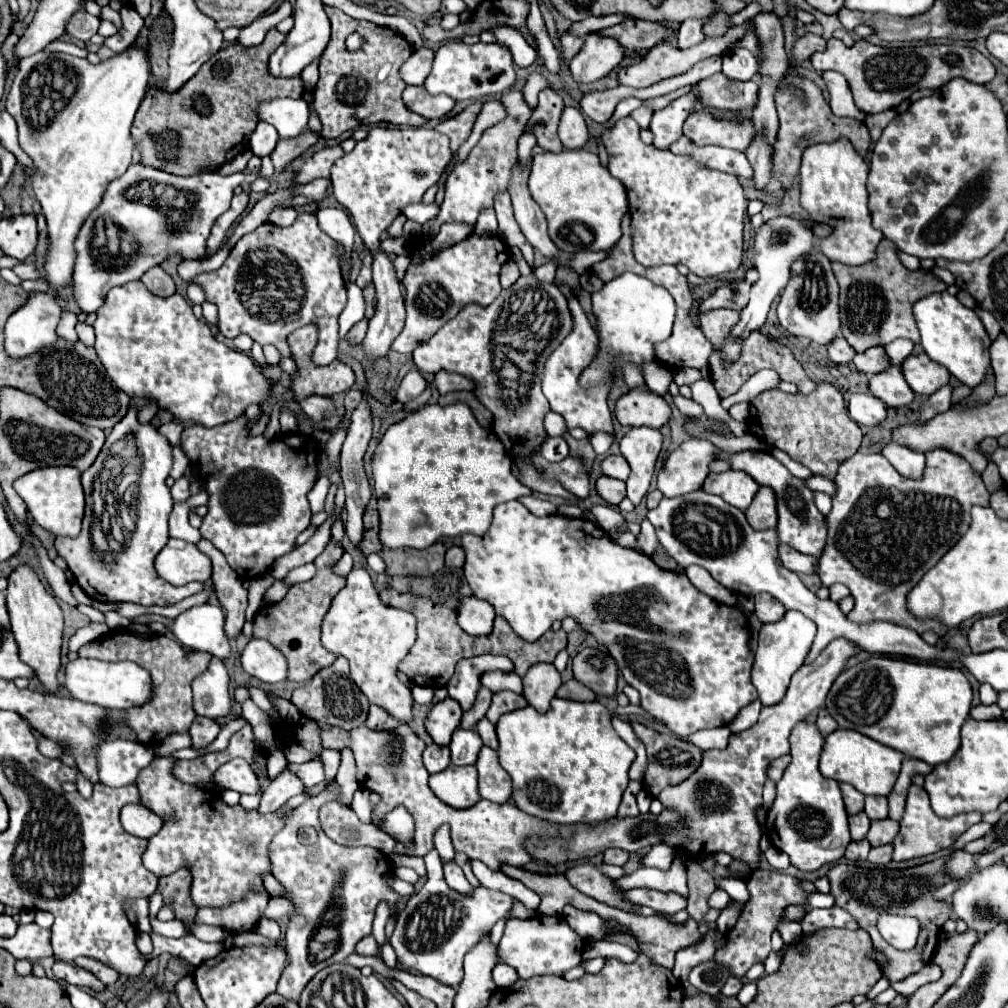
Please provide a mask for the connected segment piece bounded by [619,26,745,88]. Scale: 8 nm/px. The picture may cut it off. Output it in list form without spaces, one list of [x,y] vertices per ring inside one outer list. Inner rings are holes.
[[[737,26],[737,28],[729,30],[723,38],[703,40],[699,46],[693,46],[693,48],[687,48],[687,50],[679,50],[679,48],[675,48],[675,46],[669,44],[669,42],[657,44],[655,48],[649,50],[649,54],[647,54],[641,62],[621,68],[621,70],[619,70],[619,80],[621,80],[621,84],[625,84],[625,86],[643,88],[643,86],[651,86],[651,84],[655,84],[655,82],[659,82],[659,80],[663,80],[663,78],[671,78],[671,76],[675,76],[675,74],[683,74],[683,72],[687,72],[695,62],[699,62],[699,60],[703,60],[703,58],[711,58],[711,56],[721,56],[721,54],[725,54],[725,52],[741,38],[743,32],[745,32],[745,26]]]

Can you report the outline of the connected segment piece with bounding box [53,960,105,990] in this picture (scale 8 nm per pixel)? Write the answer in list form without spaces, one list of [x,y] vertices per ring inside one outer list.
[[[57,960],[53,964],[53,974],[55,974],[55,978],[63,978],[69,984],[75,984],[75,986],[89,986],[93,990],[103,990],[105,988],[105,984],[101,984],[91,972],[79,968],[79,966],[71,964],[71,962]]]

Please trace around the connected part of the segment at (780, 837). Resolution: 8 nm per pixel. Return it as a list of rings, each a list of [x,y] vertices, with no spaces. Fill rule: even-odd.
[[[799,722],[791,732],[791,764],[787,766],[783,778],[777,782],[777,796],[771,806],[771,814],[767,814],[767,822],[765,822],[765,830],[773,846],[783,850],[791,858],[791,864],[803,872],[813,872],[825,864],[833,864],[841,860],[851,842],[849,826],[847,826],[847,810],[843,804],[839,784],[835,780],[825,778],[817,768],[821,748],[823,748],[823,736],[819,734],[817,726],[811,722]]]

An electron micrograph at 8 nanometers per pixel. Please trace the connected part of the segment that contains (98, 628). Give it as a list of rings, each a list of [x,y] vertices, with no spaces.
[[[90,623],[89,625],[79,629],[69,640],[69,645],[76,645],[76,652],[81,646],[88,642],[97,640],[108,634],[110,628],[104,623],[99,625],[97,623]]]

